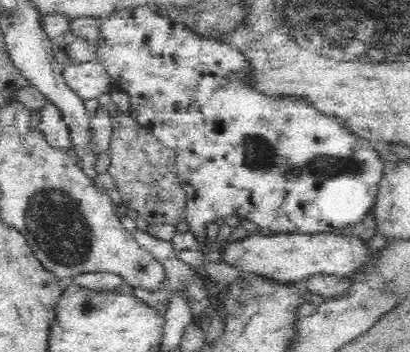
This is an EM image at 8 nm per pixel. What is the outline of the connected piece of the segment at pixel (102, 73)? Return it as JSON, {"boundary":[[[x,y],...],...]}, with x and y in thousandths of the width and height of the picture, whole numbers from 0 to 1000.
{"boundary":[[[241,173],[154,190],[163,241],[212,287],[239,281],[251,264],[285,256],[285,236],[271,222],[261,193]]]}

